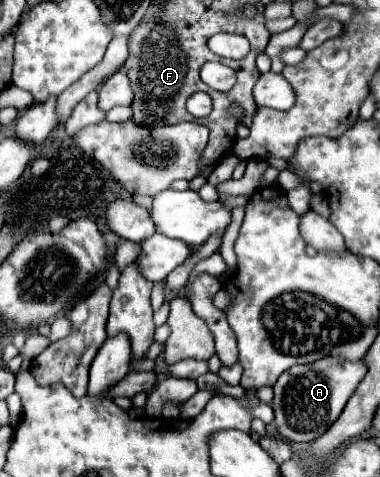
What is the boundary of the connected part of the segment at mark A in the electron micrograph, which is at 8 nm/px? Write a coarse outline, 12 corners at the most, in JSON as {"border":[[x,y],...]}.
{"border":[[336,357],[278,377],[274,425],[314,441],[340,417],[364,363]]}

